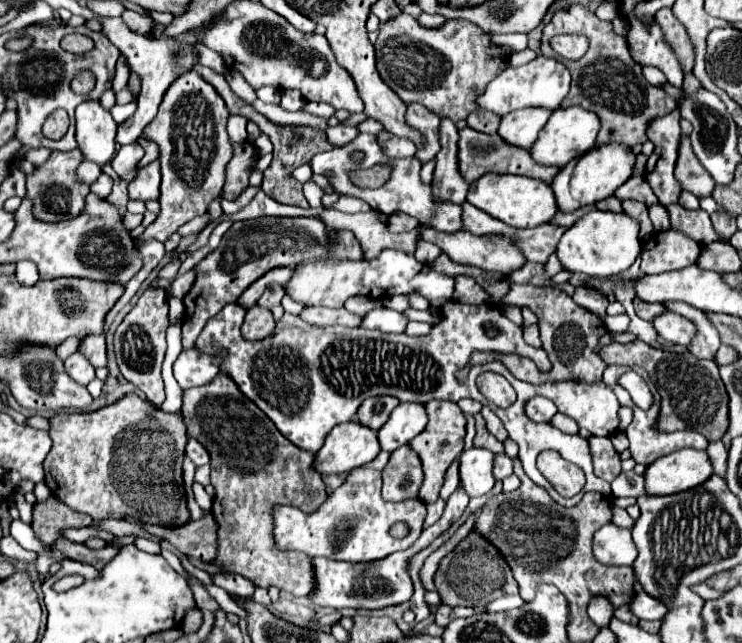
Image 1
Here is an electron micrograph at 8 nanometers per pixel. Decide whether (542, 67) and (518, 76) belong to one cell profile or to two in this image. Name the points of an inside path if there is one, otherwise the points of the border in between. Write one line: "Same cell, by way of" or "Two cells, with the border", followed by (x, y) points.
Same cell, by way of (530, 74)

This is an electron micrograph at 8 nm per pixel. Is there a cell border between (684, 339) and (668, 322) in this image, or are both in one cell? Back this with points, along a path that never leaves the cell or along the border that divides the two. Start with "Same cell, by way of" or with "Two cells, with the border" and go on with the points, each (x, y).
Same cell, by way of (675, 331)

